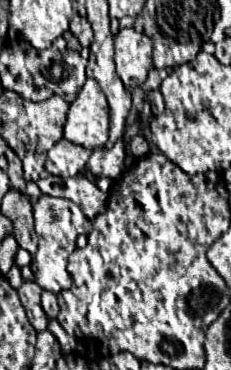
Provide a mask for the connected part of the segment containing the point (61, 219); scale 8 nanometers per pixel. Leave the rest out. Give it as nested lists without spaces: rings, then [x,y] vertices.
[[[41,195],[33,209],[35,231],[39,235],[39,251],[35,255],[35,263],[37,263],[35,281],[37,281],[37,285],[41,285],[45,291],[51,291],[53,295],[59,295],[63,289],[71,289],[71,285],[73,285],[73,279],[65,267],[67,267],[69,255],[75,249],[75,239],[85,233],[85,221],[83,221],[83,233],[75,231],[75,227],[71,223],[73,209],[75,209],[75,203],[71,203],[67,199],[59,199],[59,197],[47,197],[47,195]]]

